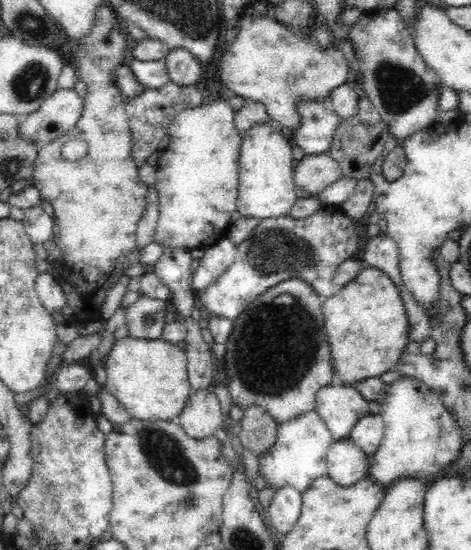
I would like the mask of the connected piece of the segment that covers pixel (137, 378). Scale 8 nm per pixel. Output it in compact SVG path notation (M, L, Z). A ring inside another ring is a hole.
M126 336L117 340L106 356L105 372L105 389L117 399L131 419L141 422L177 420L192 393L186 351L160 338L146 340Z

